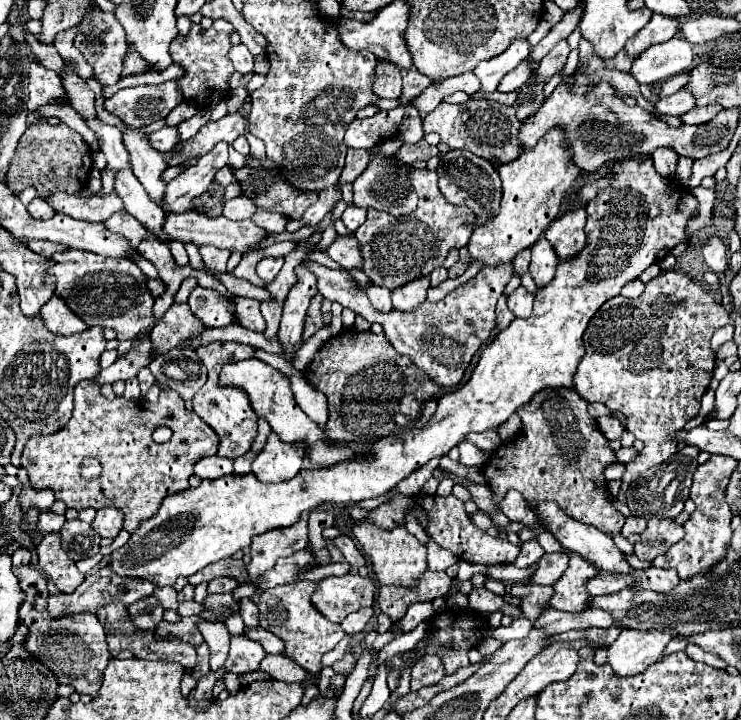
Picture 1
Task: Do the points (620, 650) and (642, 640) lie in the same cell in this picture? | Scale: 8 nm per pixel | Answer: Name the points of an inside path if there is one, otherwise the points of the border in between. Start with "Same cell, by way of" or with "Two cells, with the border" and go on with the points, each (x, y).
Same cell, by way of (631, 644)

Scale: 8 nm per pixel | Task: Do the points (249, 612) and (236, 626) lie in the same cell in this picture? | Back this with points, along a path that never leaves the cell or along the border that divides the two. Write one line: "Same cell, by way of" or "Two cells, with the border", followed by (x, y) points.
Two cells, with the border (239, 605), (241, 617), (245, 622), (246, 628)

